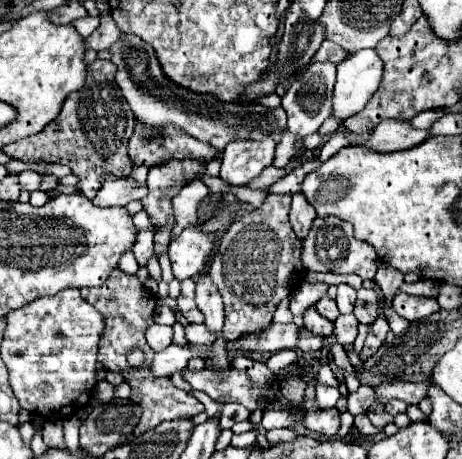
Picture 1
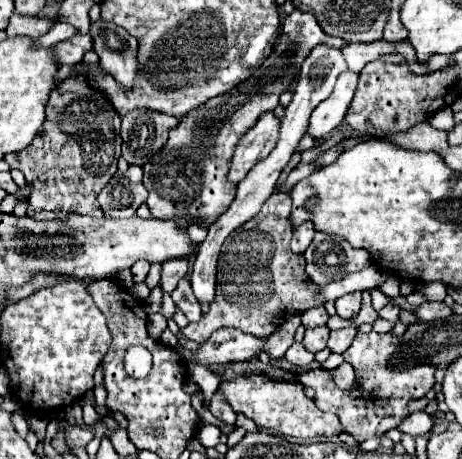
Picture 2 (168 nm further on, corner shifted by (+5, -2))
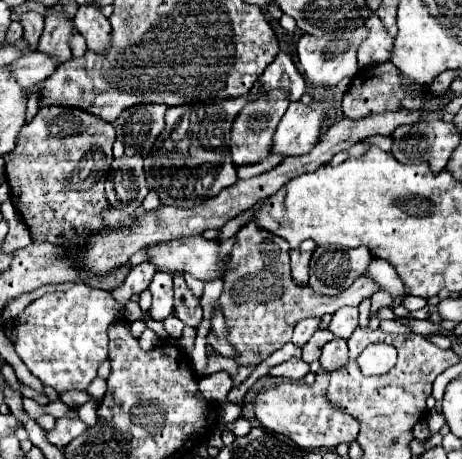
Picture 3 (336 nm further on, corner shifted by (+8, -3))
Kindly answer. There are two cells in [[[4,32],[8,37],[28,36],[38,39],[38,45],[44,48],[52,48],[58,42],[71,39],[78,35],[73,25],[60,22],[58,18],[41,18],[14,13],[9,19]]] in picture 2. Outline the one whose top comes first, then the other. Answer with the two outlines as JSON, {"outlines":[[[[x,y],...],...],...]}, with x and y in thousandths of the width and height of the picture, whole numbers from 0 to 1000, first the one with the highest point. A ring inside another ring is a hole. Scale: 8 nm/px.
{"outlines":[[[[30,28],[19,41],[9,70],[17,81],[61,78],[82,85],[106,70],[110,57],[126,48],[126,39],[89,39]]],[[[126,46],[119,48],[117,57],[110,57],[102,74],[82,83],[82,98],[95,105],[113,105],[126,92],[154,85],[162,76],[169,76],[169,68],[158,54]]]]}

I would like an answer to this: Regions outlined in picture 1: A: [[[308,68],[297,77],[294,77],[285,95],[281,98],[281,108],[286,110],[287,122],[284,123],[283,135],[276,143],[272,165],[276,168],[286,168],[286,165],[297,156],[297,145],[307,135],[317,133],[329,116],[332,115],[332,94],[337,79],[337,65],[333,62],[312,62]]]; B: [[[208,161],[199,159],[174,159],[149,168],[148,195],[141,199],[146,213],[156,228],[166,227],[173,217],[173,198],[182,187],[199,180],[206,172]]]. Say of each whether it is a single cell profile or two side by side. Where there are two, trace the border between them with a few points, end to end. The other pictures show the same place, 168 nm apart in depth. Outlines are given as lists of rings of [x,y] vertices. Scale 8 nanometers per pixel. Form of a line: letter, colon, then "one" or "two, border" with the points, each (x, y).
A: one
B: one

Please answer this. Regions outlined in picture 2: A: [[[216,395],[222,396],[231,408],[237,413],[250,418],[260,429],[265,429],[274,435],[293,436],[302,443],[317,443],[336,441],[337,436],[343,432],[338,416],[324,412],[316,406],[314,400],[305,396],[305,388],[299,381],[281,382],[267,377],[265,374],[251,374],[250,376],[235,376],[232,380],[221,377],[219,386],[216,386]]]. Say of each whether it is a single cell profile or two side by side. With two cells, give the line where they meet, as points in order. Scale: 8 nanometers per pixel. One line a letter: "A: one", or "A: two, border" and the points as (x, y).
A: one

